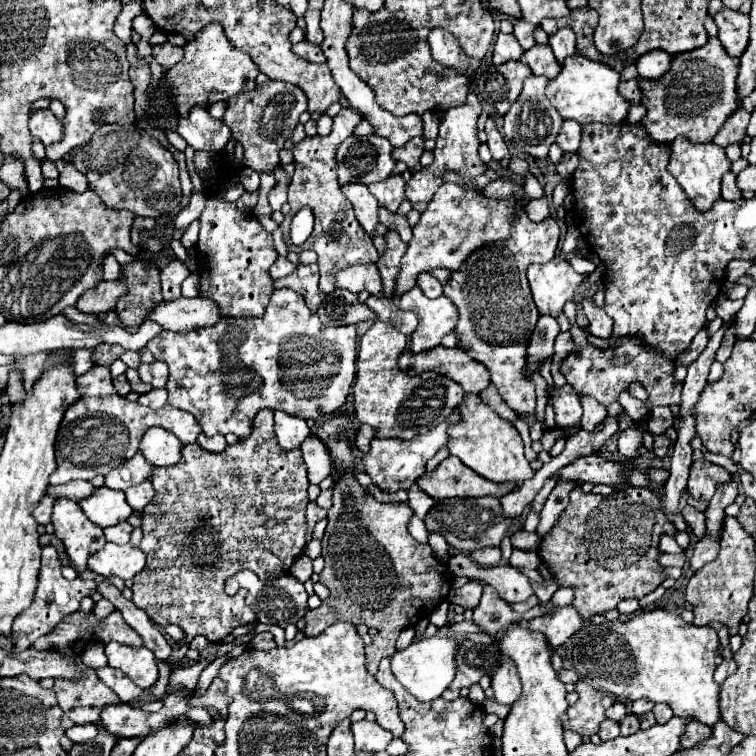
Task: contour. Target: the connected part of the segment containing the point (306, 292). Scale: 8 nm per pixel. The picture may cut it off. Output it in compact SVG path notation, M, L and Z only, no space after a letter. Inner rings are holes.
M299 265L291 275L275 281L275 289L287 287L287 289L293 289L295 293L303 295L303 299L311 311L317 311L317 307L323 301L323 293L319 291L317 285L319 285L317 265Z

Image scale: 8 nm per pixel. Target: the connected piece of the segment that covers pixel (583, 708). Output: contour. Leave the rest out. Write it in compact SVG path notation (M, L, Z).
M585 681L575 683L575 693L579 695L579 699L575 705L571 705L567 709L569 719L563 723L563 729L577 731L579 735L599 733L601 721L607 719L605 711L607 711L607 707L611 707L617 701L617 697L613 697L605 691L593 689Z

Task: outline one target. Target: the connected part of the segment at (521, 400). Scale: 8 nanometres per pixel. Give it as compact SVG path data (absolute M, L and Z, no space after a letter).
M519 209L515 213L513 231L509 233L509 237L505 241L495 241L495 243L483 245L481 249L473 251L473 255L469 255L463 261L463 265L457 271L453 271L451 277L443 283L443 295L453 301L453 305L457 307L457 313L459 313L457 327L453 329L455 333L459 333L457 347L487 367L487 371L491 375L491 385L495 385L495 389L505 399L505 403L519 415L521 413L529 415L535 411L535 385L533 385L533 381L525 379L523 367L525 367L525 349L527 349L525 341L529 339L529 333L535 329L535 323L539 319L537 307L533 305L533 297L531 297L531 289L529 289L525 271L527 271L527 265L531 265L531 263L551 261L555 255L555 249L557 249L557 241L559 241L559 225L553 217L547 217L541 223L533 223L527 217L525 209Z

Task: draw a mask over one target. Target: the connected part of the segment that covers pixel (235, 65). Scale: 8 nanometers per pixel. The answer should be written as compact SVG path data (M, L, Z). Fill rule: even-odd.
M217 23L205 25L193 41L187 41L183 51L185 57L165 73L173 91L173 105L179 117L187 117L191 107L197 105L209 107L217 101L229 99L239 93L249 93L255 89L255 77L259 73L257 65L253 65L247 53L237 53L237 49L233 49L229 41L225 41L221 25Z

